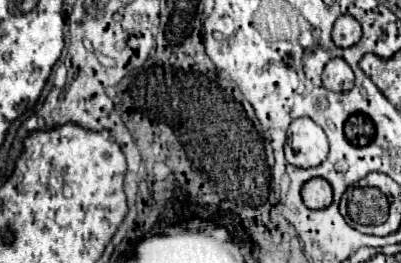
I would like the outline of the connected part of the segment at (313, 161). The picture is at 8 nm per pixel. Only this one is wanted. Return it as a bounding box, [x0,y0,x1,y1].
[286,118,328,168]

